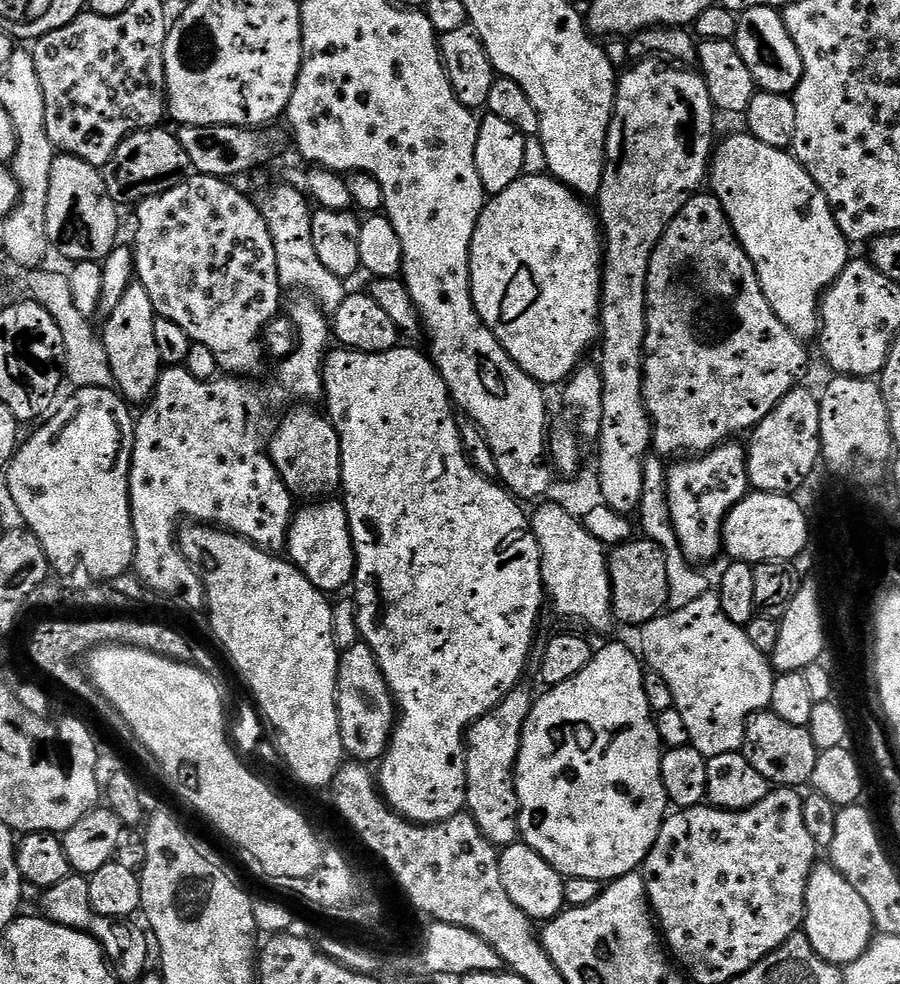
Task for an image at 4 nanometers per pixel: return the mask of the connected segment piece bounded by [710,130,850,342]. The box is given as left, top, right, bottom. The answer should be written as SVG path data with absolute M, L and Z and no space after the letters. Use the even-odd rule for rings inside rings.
M744 130L715 145L710 184L711 180L711 195L718 198L746 250L770 310L799 340L815 341L822 301L850 263L850 242L842 234L826 194L791 151L766 146Z

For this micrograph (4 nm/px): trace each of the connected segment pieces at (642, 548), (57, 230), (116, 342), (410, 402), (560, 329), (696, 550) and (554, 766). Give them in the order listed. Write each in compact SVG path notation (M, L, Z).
M633 538L627 544L619 544L608 554L608 569L612 583L612 614L617 621L639 626L655 620L668 608L666 558L663 550L652 540Z
M58 154L50 166L50 199L46 206L48 242L68 259L68 262L95 260L102 262L117 247L116 235L120 232L118 206L106 190L101 169L74 158Z
M133 282L130 290L118 302L118 307L103 321L102 341L109 355L113 382L121 396L129 405L147 405L156 393L156 383L162 371L158 358L158 345L154 342L154 322L158 319L150 294L138 282Z
M397 346L389 352L354 352L337 347L324 357L324 394L323 403L328 403L327 419L331 420L338 434L342 450L342 503L348 512L349 530L356 551L356 572L354 579L354 599L356 602L356 621L360 627L360 640L368 645L374 654L382 674L386 678L392 698L399 712L392 729L392 739L387 752L379 761L378 783L384 800L392 811L416 824L437 824L451 816L459 816L466 805L466 733L478 718L486 716L510 690L514 690L523 680L524 667L532 652L532 639L536 636L536 623L540 620L540 607L546 604L546 593L540 573L540 547L532 533L529 513L523 512L521 501L495 479L476 471L464 444L460 441L460 431L456 425L457 413L454 411L448 387L436 365L427 355L415 352L412 348Z
M527 174L514 181L506 190L495 193L485 203L474 230L474 238L470 246L470 278L472 279L472 301L478 310L485 326L495 334L498 342L510 354L510 358L530 378L534 378L541 386L548 384L563 385L568 377L585 363L584 355L597 347L601 339L600 306L602 303L602 289L604 287L604 242L602 229L597 213L587 208L585 201L571 192L562 181L556 180L550 174L543 176L529 176Z
M725 442L717 446L717 448L711 448L708 452L697 455L695 458L684 458L679 462L681 464L671 465L667 469L667 482L668 482L668 506L669 506L669 516L672 519L674 534L677 535L677 540L680 543L682 554L693 566L704 566L702 564L706 563L707 560L712 560L716 555L721 555L722 549L724 547L724 523L726 518L730 514L730 510L734 510L734 506L738 502L742 502L744 497L748 495L750 491L750 485L748 483L748 454L743 443L736 444L740 442Z
M624 644L597 647L593 651L590 666L583 668L579 674L574 674L570 682L562 682L558 686L548 688L545 696L535 697L530 714L526 718L526 726L522 730L522 742L514 777L520 803L520 834L523 843L528 844L538 854L542 854L542 858L546 858L546 862L550 862L550 866L554 866L554 870L558 870L565 878L594 878L601 882L611 882L637 871L650 854L670 808L660 773L662 743L659 730L656 728L657 717L652 711L650 702L646 702L644 689L646 668L641 657L633 649L632 652Z

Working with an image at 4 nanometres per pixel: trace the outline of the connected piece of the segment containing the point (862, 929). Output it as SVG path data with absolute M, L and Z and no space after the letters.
M817 863L810 874L802 932L810 938L810 946L823 960L837 966L853 964L872 944L874 925L870 906L862 902L862 894L858 894L831 863Z

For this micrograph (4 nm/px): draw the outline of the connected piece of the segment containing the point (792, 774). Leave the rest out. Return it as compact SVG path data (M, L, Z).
M770 710L755 712L746 722L742 751L750 766L754 766L754 770L758 770L758 774L762 774L769 785L797 790L803 789L803 784L811 781L818 755L814 738L810 738L807 728L785 722Z

